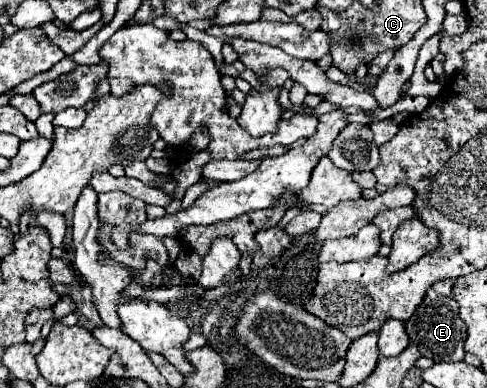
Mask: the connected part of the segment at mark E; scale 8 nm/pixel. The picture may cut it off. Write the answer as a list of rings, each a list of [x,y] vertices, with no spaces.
[[[429,289],[405,327],[407,327],[407,335],[409,335],[411,343],[419,345],[419,351],[423,357],[433,359],[435,363],[461,361],[465,357],[463,345],[467,339],[467,331],[465,331],[463,319],[459,317],[459,305],[455,303],[453,297],[443,297],[443,295],[435,293],[433,289]]]

